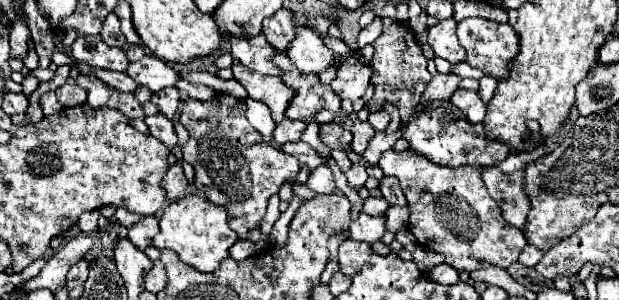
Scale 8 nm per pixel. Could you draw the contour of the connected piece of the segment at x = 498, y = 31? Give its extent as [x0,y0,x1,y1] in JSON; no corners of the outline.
[457,18,519,78]

